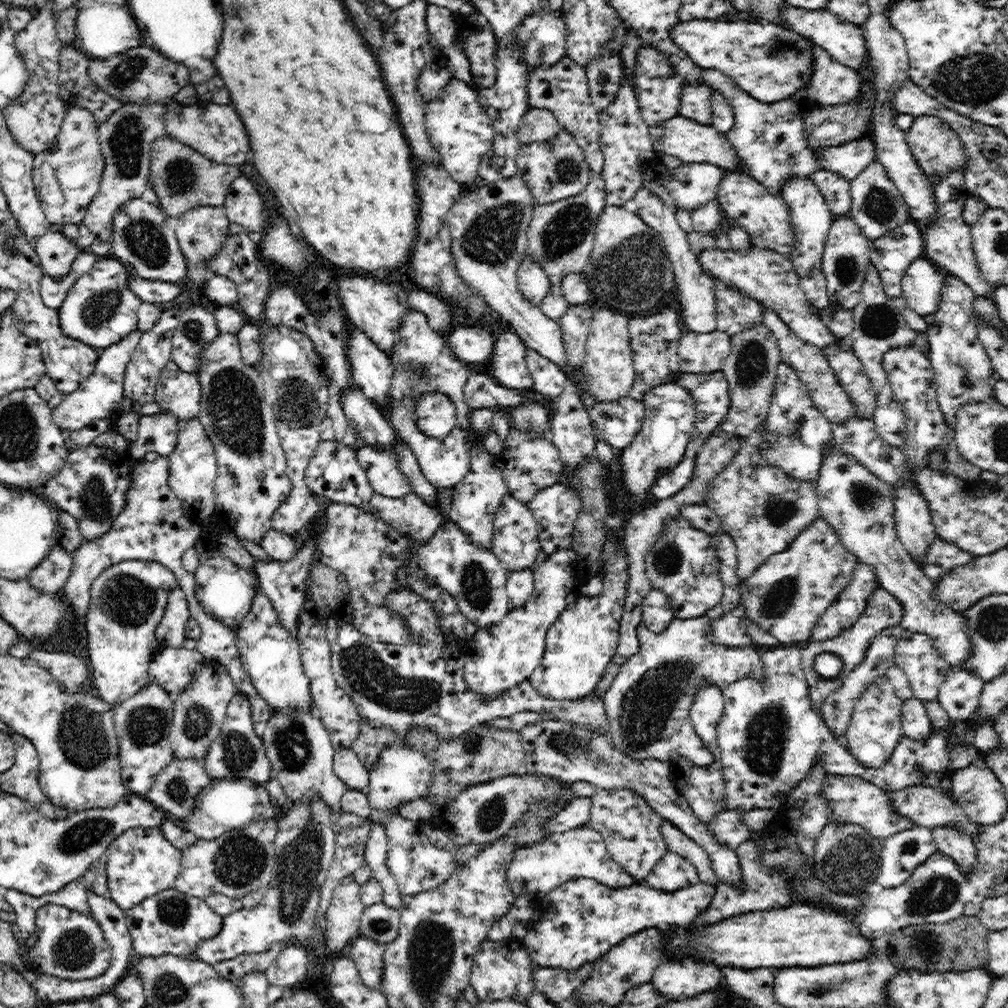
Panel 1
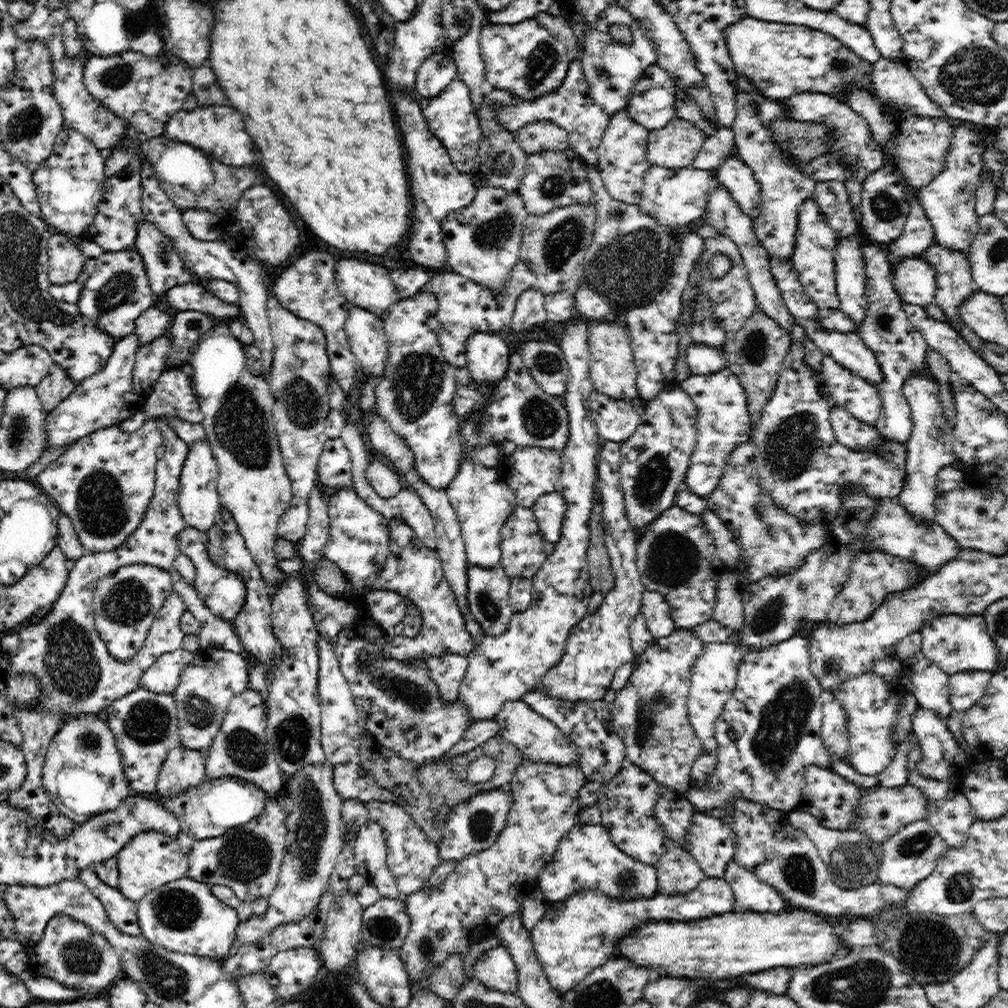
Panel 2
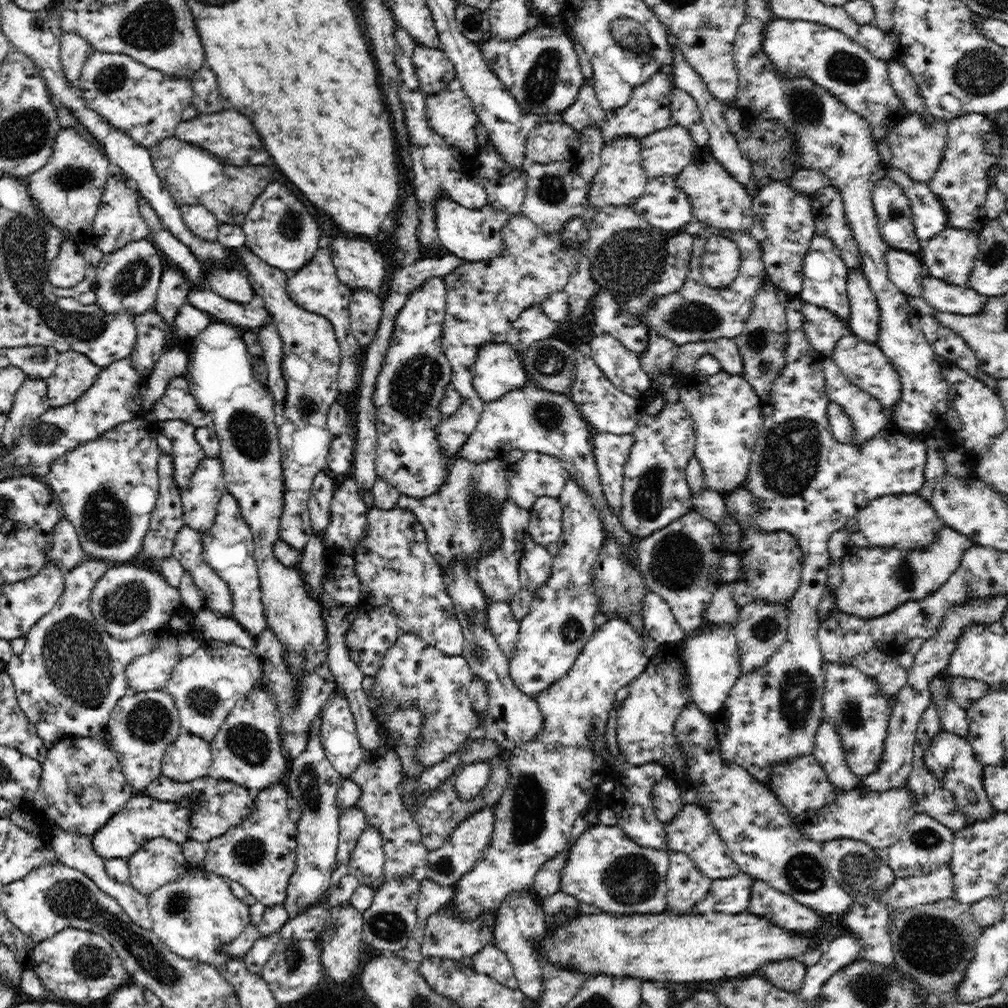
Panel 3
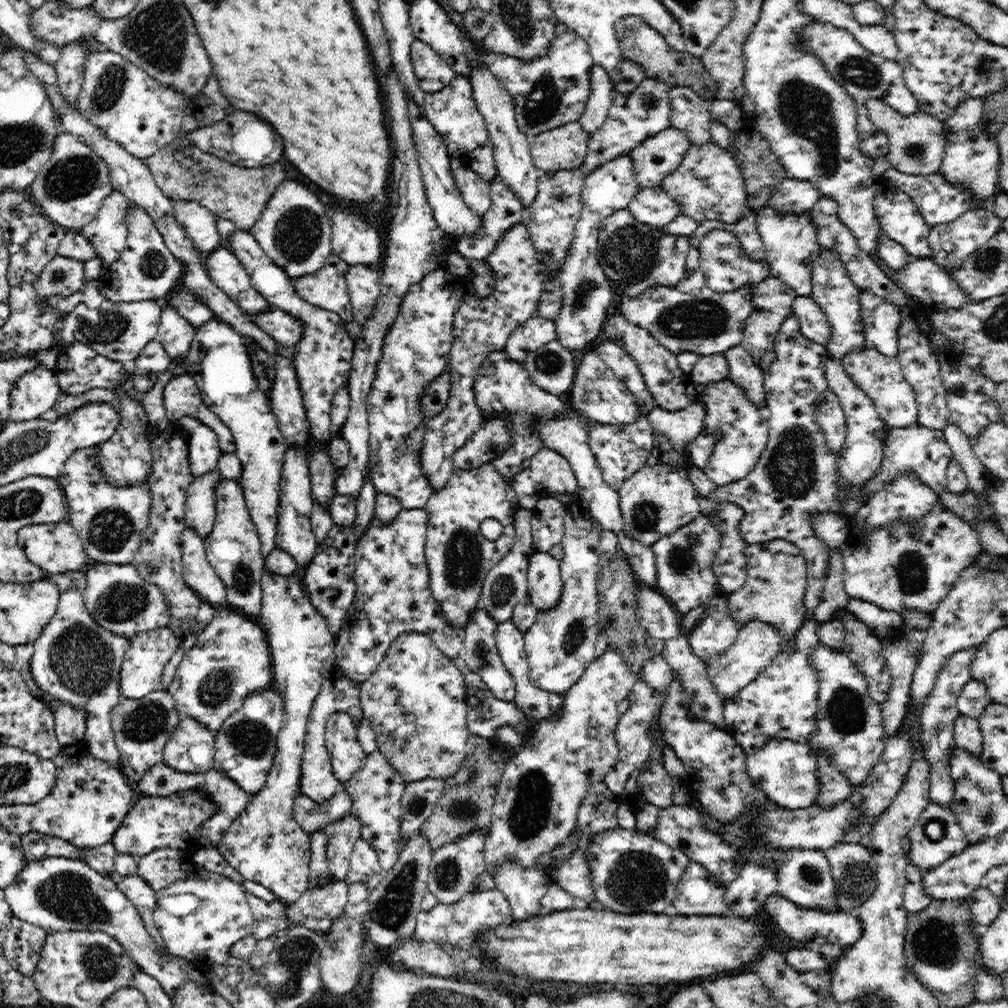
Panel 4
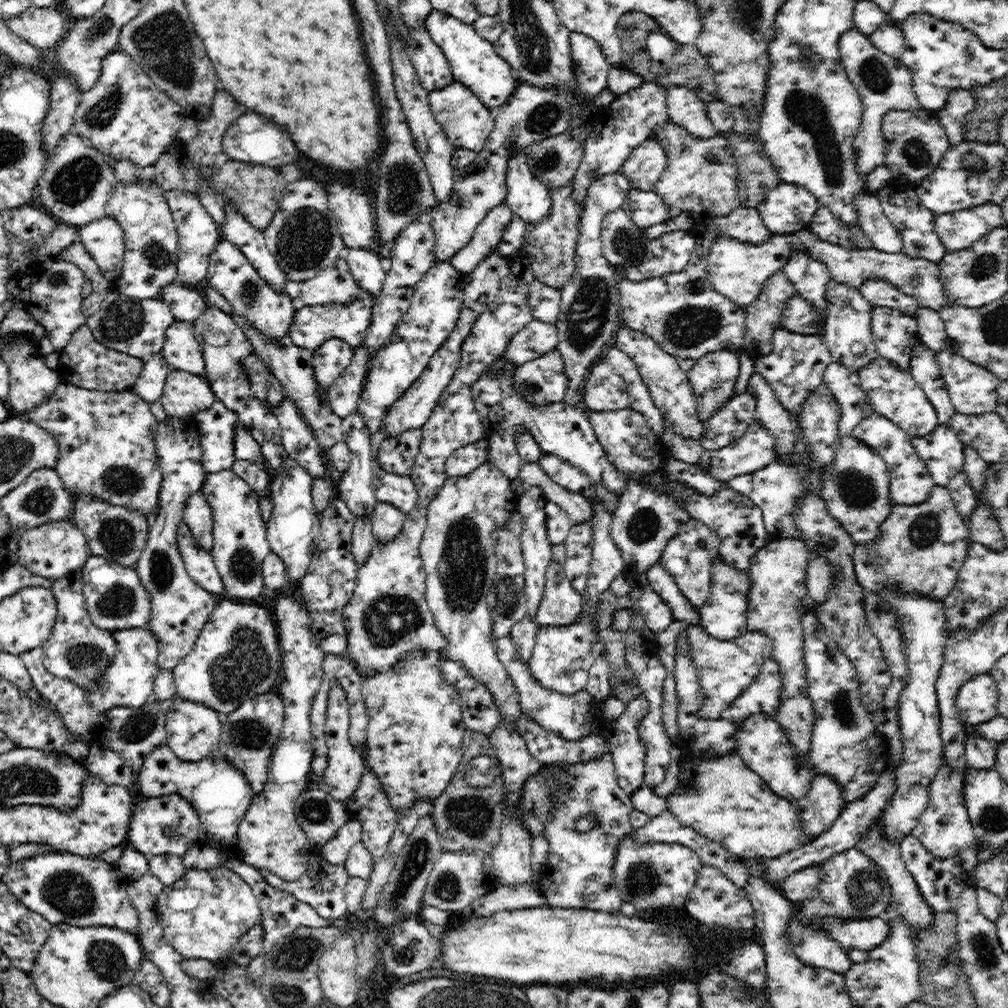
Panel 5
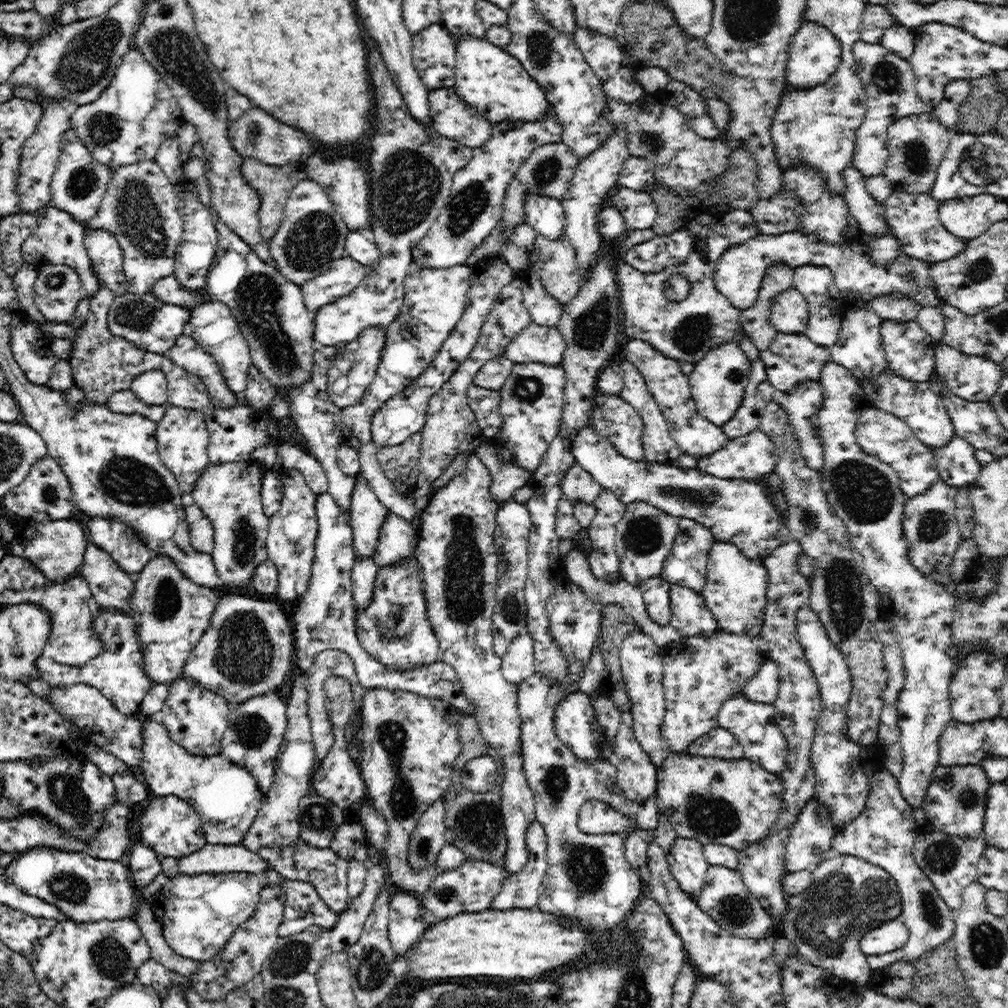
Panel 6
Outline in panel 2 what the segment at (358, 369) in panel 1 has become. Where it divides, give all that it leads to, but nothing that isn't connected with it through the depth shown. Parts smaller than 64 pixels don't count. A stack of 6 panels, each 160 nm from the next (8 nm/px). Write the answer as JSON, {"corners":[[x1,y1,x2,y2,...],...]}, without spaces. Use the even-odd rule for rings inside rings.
{"corners":[[352,306,344,330,352,354,359,362,363,377,380,378,388,358,388,339,384,321,368,310]]}

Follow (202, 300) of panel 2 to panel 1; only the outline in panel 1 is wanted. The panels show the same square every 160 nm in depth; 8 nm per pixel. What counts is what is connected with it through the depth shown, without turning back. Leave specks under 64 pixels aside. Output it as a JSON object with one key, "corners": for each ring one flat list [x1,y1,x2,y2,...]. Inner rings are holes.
{"corners":[[132,276,127,284,128,288,138,295,142,302,156,304,156,302,170,302,184,291,181,283,155,281]]}

